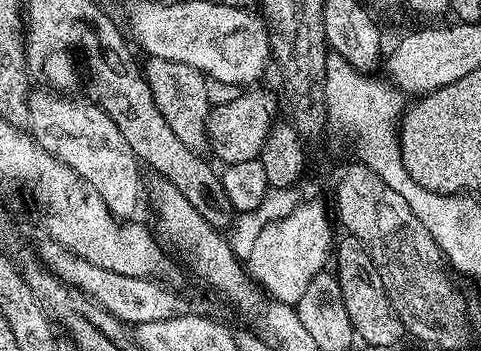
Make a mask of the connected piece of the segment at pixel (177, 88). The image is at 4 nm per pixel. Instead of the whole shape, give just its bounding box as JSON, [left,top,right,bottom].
[146,57,210,154]

